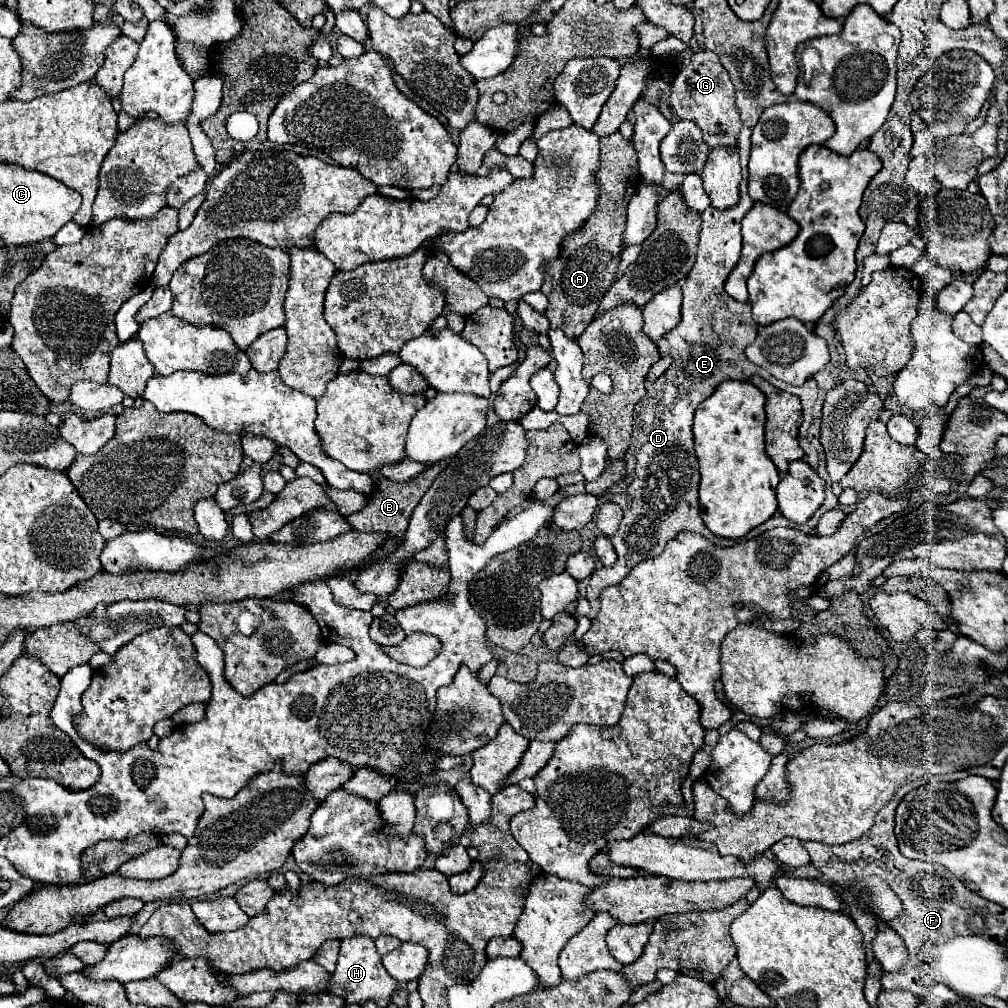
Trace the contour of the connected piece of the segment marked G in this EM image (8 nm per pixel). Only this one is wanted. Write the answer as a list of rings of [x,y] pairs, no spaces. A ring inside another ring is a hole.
[[[700,49],[692,55],[690,65],[678,71],[676,79],[672,81],[670,107],[678,119],[690,119],[702,129],[704,143],[710,149],[736,145],[742,121],[738,117],[738,109],[734,103],[734,85],[716,53]]]

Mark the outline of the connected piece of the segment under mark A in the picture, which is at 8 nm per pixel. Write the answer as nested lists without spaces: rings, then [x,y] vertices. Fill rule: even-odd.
[[[620,131],[600,139],[600,165],[596,173],[600,191],[598,205],[582,229],[564,237],[562,253],[546,265],[542,293],[548,297],[550,305],[544,315],[550,321],[550,329],[562,329],[570,339],[578,339],[590,325],[604,293],[616,279],[614,273],[622,255],[622,233],[626,229],[626,207],[640,183],[634,169],[638,169],[636,149],[622,137]]]

